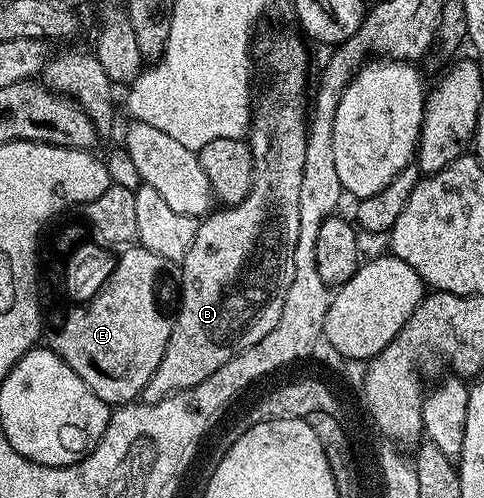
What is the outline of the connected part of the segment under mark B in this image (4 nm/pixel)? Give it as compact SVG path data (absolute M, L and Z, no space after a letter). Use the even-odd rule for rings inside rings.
M278 36L266 52L270 67L270 84L274 87L274 100L262 100L253 105L248 129L248 143L252 154L252 186L244 202L213 211L199 223L196 238L188 254L180 262L182 268L182 305L178 320L171 327L168 346L156 374L142 387L141 399L155 404L173 392L183 392L204 382L224 362L236 358L244 350L256 346L280 322L288 286L296 274L296 238L300 238L300 186L304 182L304 150L308 131L308 96L306 98L306 71L310 56L294 36Z

